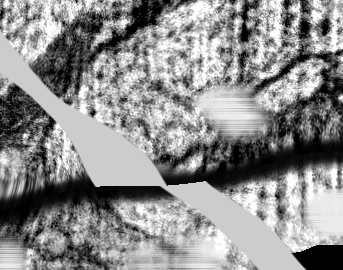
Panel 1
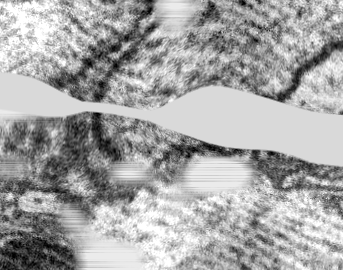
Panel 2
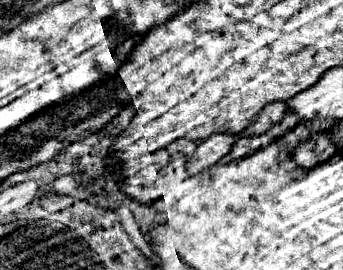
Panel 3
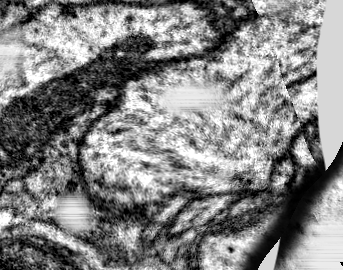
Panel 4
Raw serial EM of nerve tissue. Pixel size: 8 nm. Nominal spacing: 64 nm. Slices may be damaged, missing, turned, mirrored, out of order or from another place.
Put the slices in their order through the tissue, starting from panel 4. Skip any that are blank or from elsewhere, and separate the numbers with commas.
4, 1, 3, 2

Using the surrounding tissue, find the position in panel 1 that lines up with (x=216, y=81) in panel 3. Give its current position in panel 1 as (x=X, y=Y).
(x=183, y=77)

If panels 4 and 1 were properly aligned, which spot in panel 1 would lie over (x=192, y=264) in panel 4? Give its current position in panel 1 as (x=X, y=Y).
(x=123, y=212)

